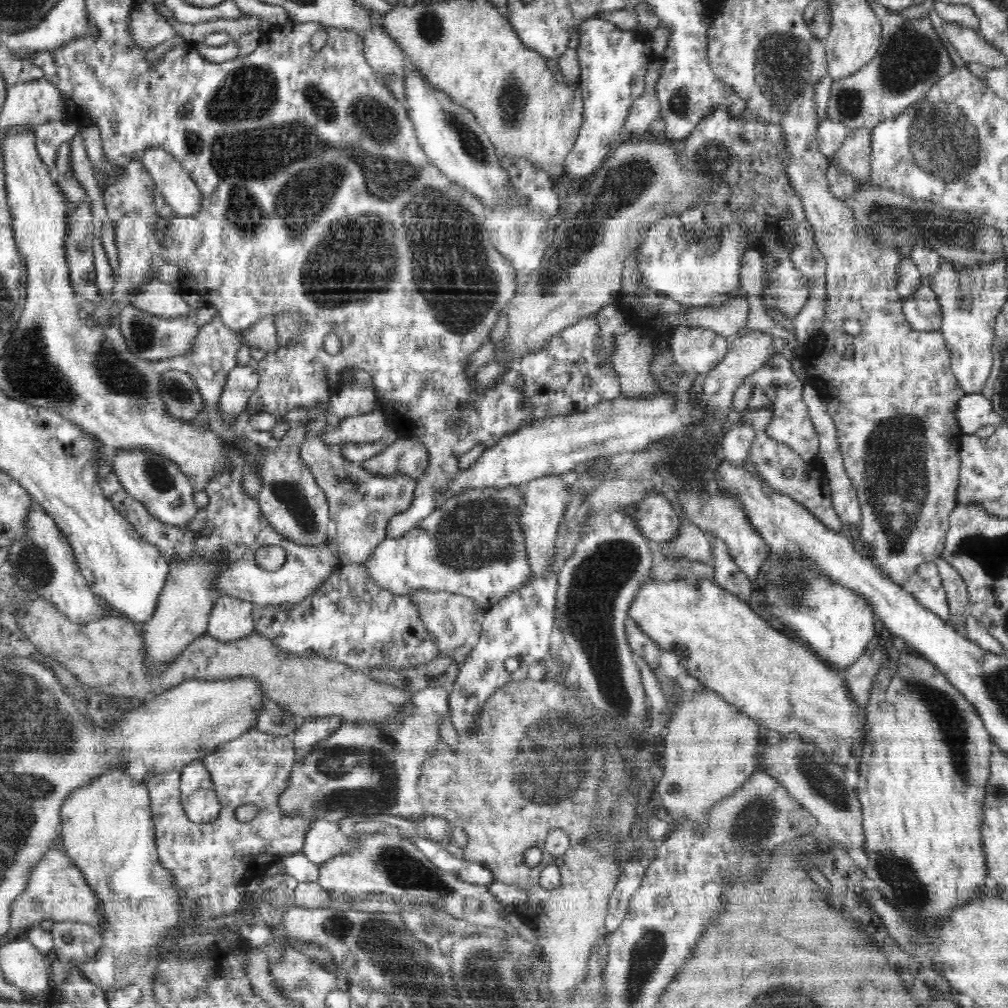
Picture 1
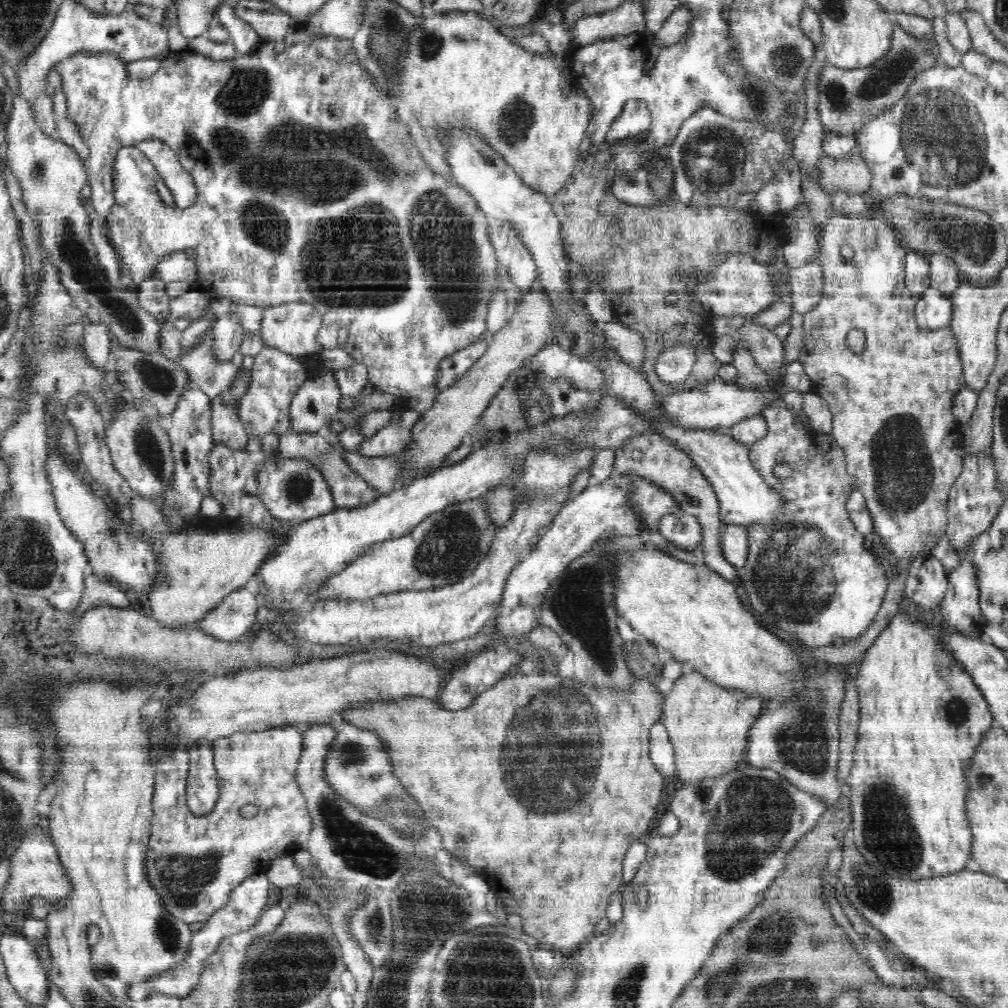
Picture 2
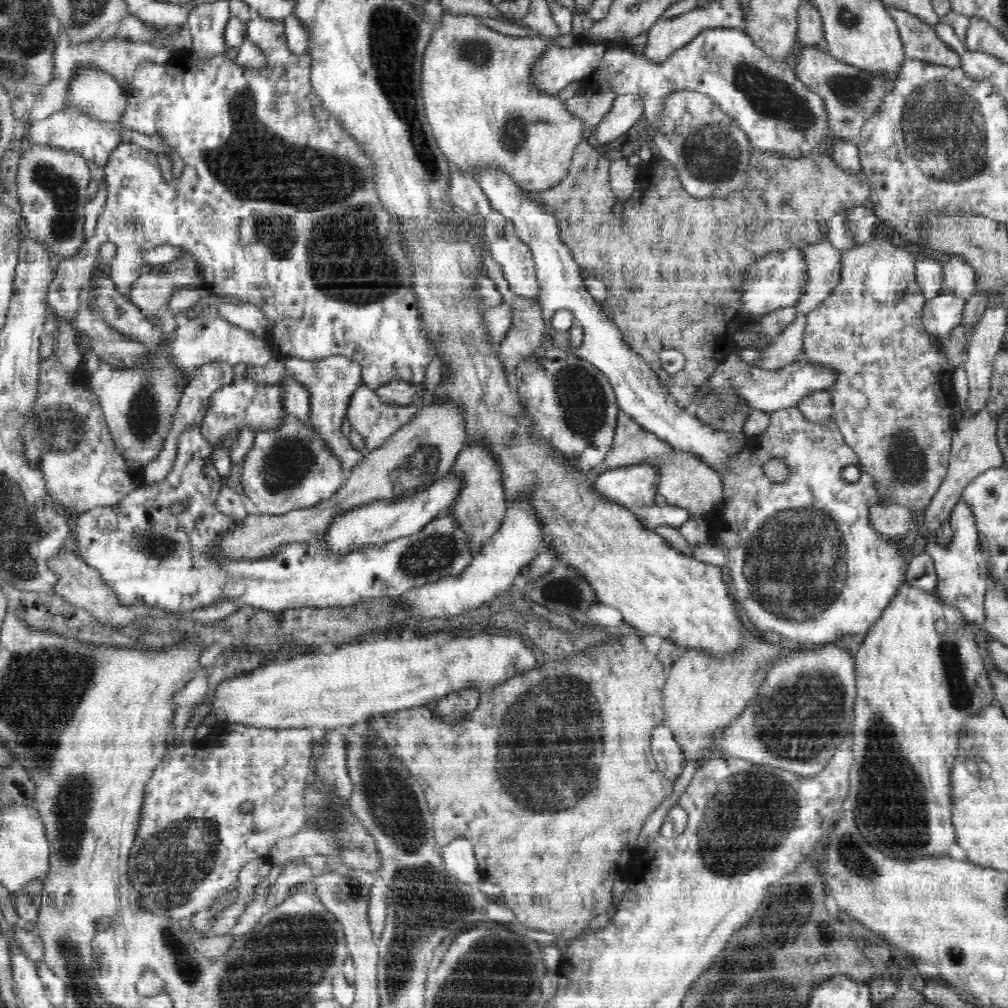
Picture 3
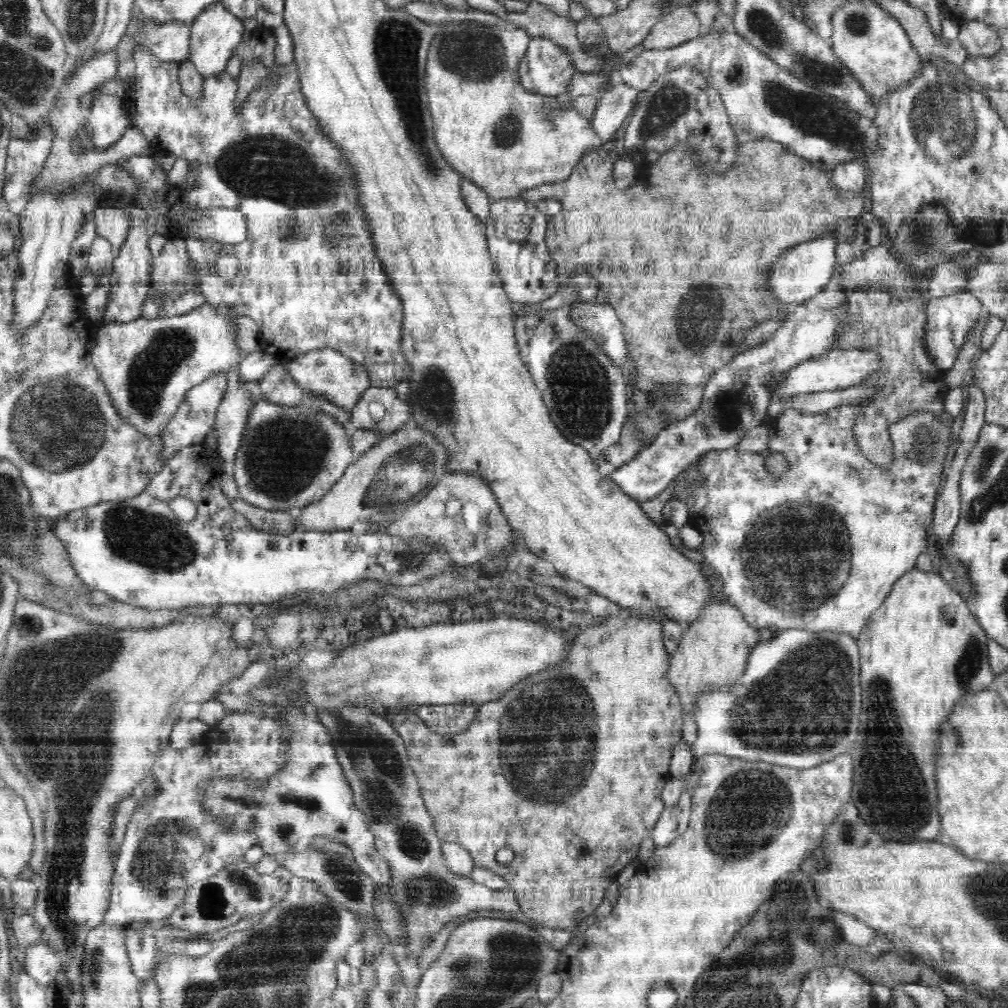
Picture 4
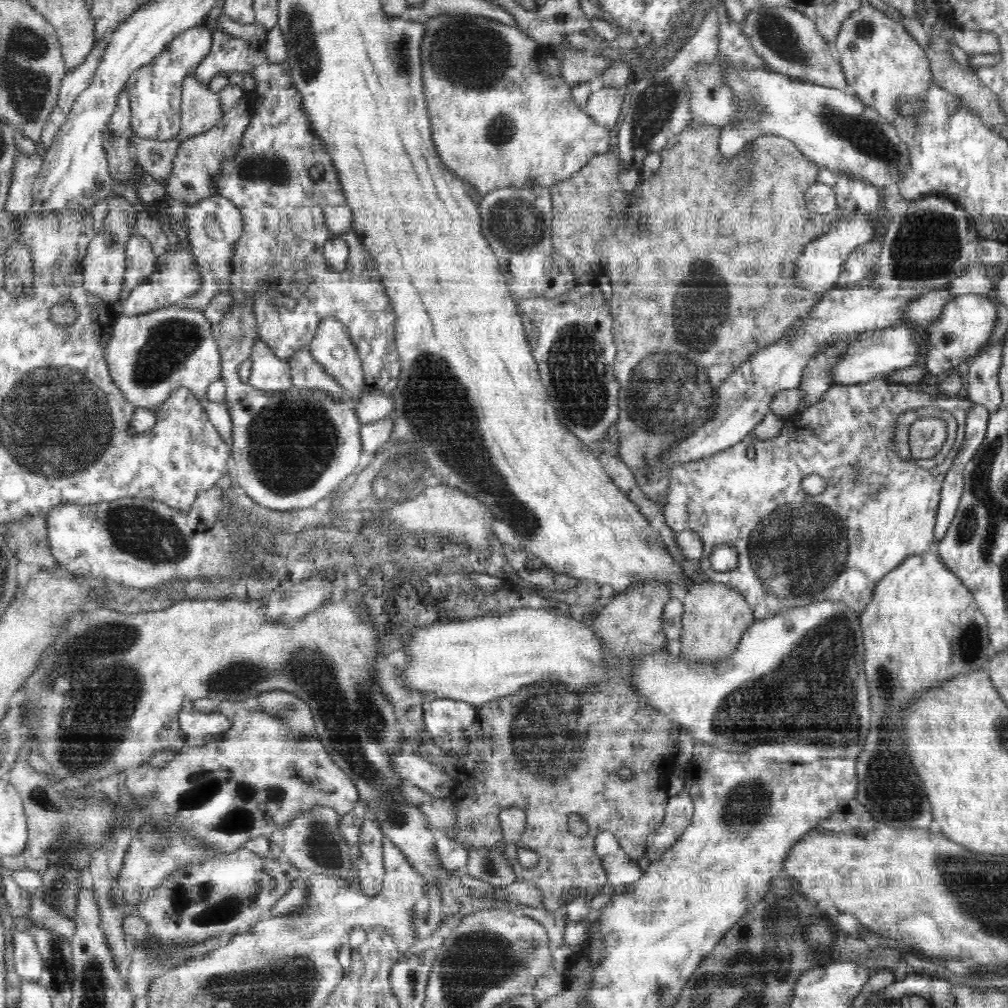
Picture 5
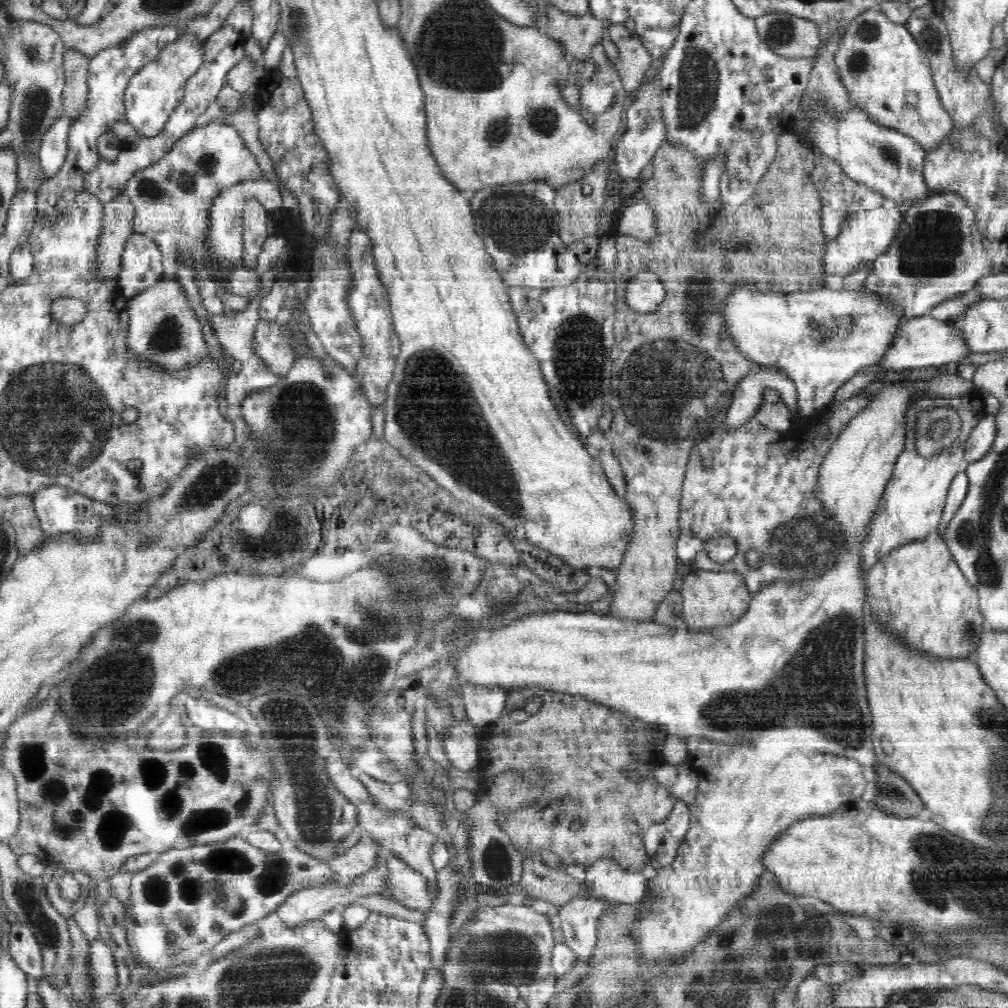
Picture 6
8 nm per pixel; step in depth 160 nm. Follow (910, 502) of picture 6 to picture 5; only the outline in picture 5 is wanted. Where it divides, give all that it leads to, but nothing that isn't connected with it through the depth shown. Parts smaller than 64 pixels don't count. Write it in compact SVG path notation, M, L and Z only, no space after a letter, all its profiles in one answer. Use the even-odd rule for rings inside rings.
M884 377L870 380L870 382L862 382L858 384L832 385L826 394L819 400L818 404L809 406L804 412L797 412L792 416L788 416L778 433L778 436L768 440L758 440L753 432L745 436L744 440L740 440L738 444L726 450L713 453L706 458L700 460L690 460L689 463L678 465L671 470L669 487L667 492L667 501L663 507L663 515L666 524L674 530L692 530L702 537L703 552L699 558L703 576L707 580L725 584L728 588L737 590L750 605L755 620L766 620L770 616L776 616L780 612L784 612L786 608L802 608L806 604L814 604L818 600L829 600L830 602L842 602L849 606L858 616L863 612L867 603L874 596L874 588L876 584L886 576L891 570L894 570L898 564L902 564L902 560L906 560L908 556L922 554L933 548L935 542L935 522L937 519L937 510L941 495L941 486L945 481L946 473L952 466L959 449L963 446L965 439L966 415L972 408L972 402L969 398L958 399L957 395L934 395L931 391L918 392L912 391L906 385L897 385L886 383ZM904 412L910 414L910 420L916 421L919 418L936 417L943 420L945 412L954 416L957 422L957 435L953 447L949 450L946 458L934 466L932 469L923 469L914 461L902 460L894 450L891 438L893 437L894 427L900 415ZM818 474L827 482L827 486L822 493L816 495L807 494L801 487L800 483L806 476ZM716 544L730 544L730 548L736 549L738 553L737 565L732 570L720 572L712 568L710 556L714 553Z

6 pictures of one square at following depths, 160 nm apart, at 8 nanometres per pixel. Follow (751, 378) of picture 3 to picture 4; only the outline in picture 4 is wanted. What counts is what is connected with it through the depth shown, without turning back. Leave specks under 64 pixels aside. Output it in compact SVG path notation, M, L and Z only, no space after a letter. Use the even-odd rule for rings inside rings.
M850 348L834 349L820 356L813 356L797 367L791 368L778 382L773 391L773 398L792 398L802 392L824 392L860 385L872 371L881 365L881 356L873 349Z

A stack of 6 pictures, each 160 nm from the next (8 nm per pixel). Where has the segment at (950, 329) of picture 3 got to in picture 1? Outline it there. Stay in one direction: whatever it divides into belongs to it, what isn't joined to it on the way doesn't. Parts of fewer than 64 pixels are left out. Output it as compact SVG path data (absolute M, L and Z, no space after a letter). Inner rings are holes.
M920 277L918 290L904 299L902 313L914 331L941 331L942 307L938 303L936 292Z

